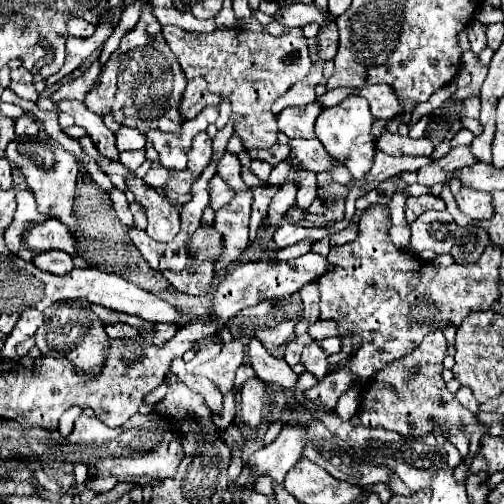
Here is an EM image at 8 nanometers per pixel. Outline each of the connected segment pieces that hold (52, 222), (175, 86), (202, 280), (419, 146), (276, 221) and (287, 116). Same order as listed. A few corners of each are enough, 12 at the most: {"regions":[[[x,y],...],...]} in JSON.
{"regions":[[[58,219],[28,225],[30,251],[60,249],[76,255],[74,237]],[[146,5],[84,97],[136,129],[180,129],[186,77]],[[204,261],[198,273],[162,273],[186,295],[208,295],[214,289],[214,265]],[[382,133],[376,149],[386,155],[426,155],[434,145],[400,133]],[[286,183],[268,209],[268,227],[276,229],[296,199],[296,185]],[[322,105],[286,107],[278,129],[294,139],[314,137]]]}

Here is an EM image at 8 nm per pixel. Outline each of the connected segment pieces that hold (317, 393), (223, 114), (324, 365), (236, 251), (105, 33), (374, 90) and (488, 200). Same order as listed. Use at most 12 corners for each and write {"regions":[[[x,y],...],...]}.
{"regions":[[[386,205],[330,249],[320,319],[358,333],[306,391],[336,407],[366,379],[500,299],[500,253],[434,269],[398,251]],[[228,98],[220,103],[219,117],[215,122],[221,128],[229,121],[232,113],[231,103]],[[320,341],[306,345],[302,363],[318,379],[328,373]],[[234,191],[216,211],[224,255],[216,271],[242,261],[248,247],[252,191]],[[102,21],[88,39],[66,39],[66,63],[46,85],[78,69],[94,51],[102,49],[116,23]],[[366,85],[356,91],[370,103],[376,119],[400,113],[390,85]],[[460,189],[458,209],[474,221],[494,215],[490,193]]]}

